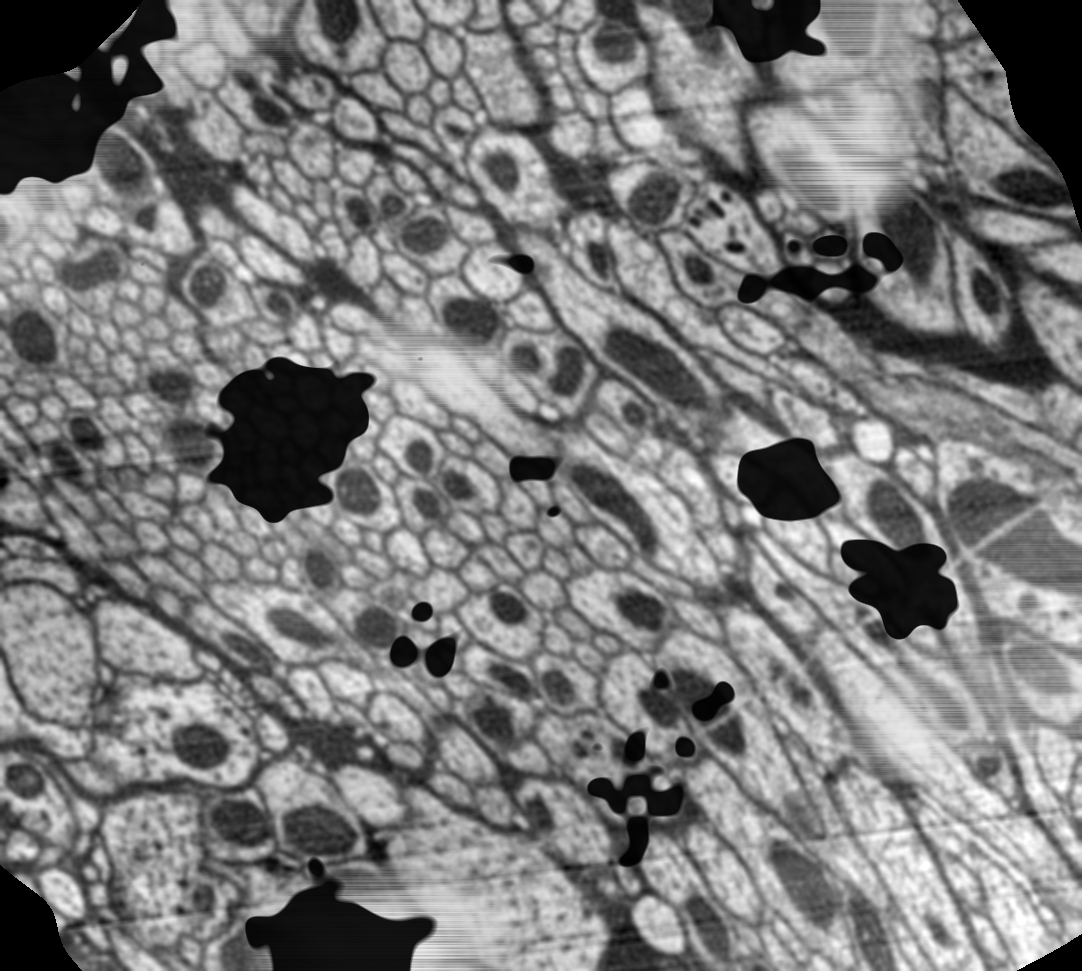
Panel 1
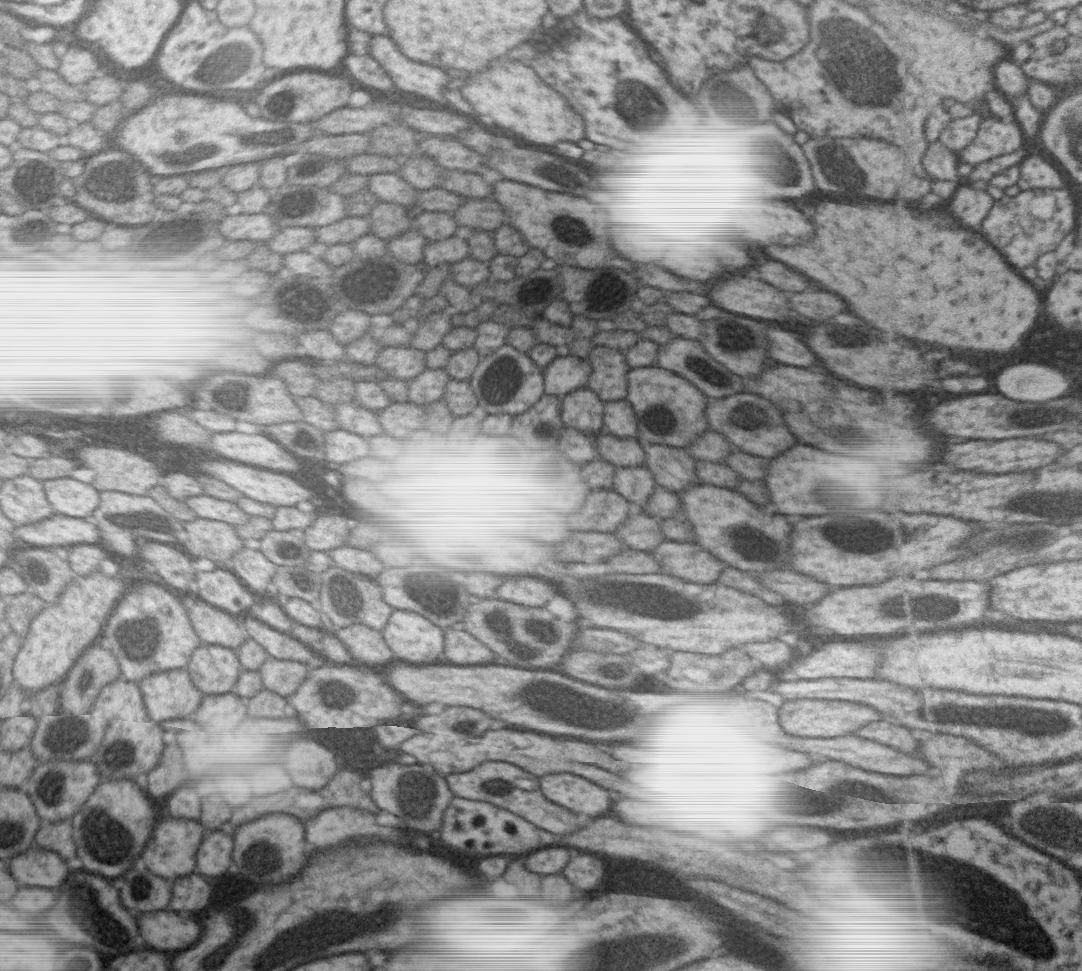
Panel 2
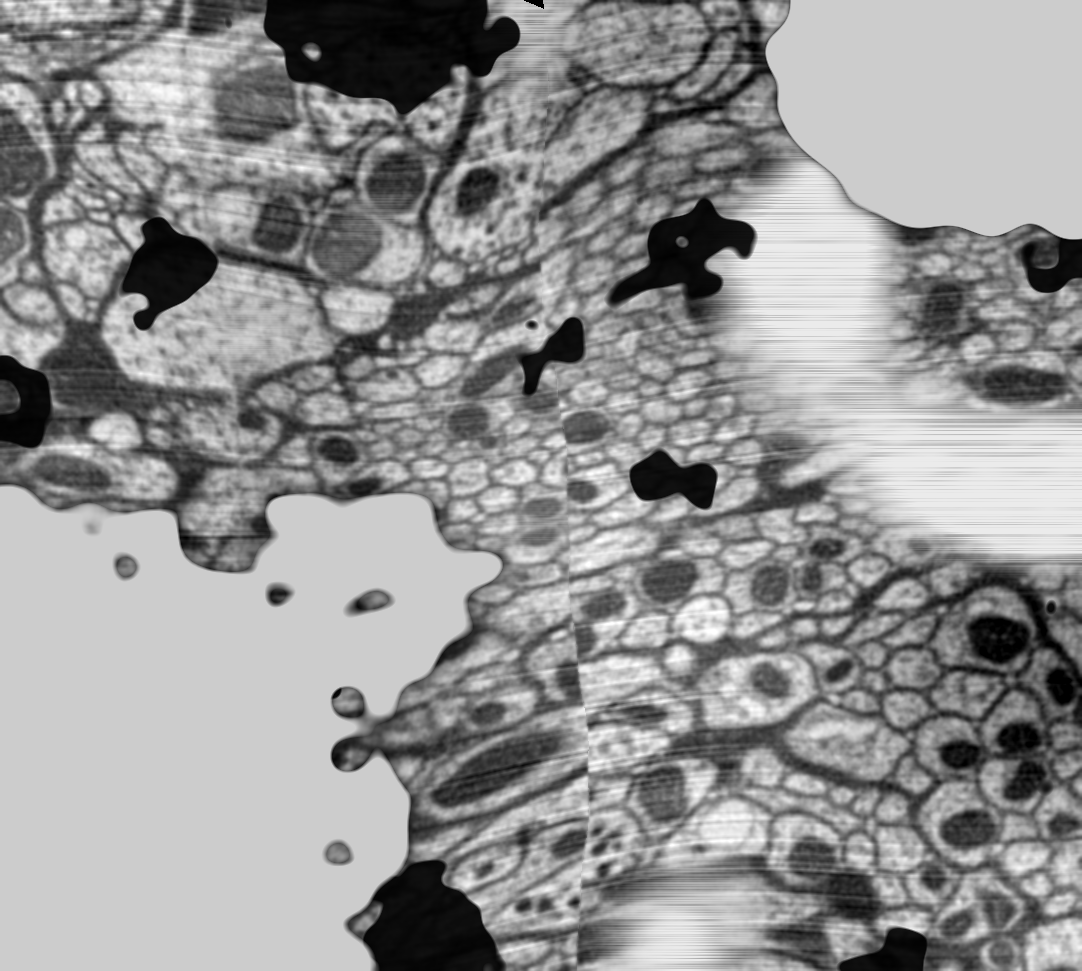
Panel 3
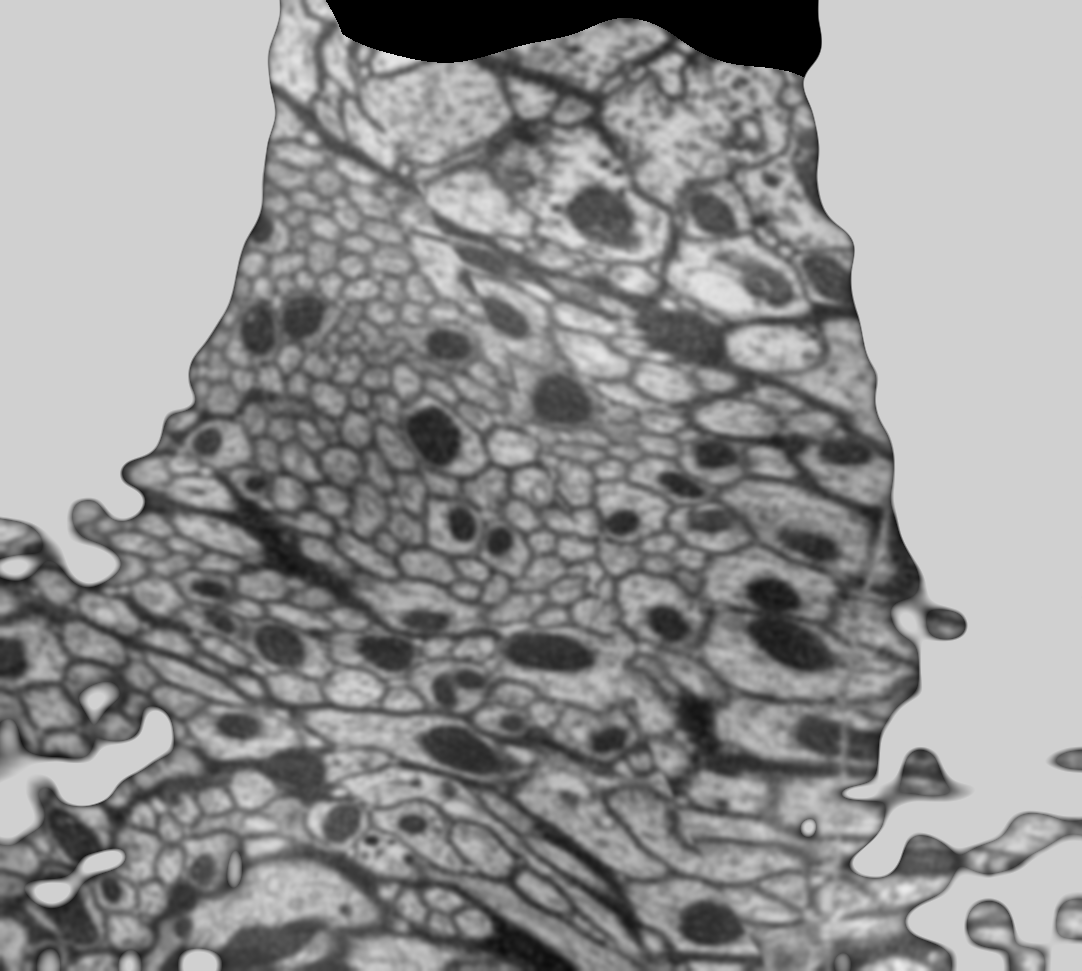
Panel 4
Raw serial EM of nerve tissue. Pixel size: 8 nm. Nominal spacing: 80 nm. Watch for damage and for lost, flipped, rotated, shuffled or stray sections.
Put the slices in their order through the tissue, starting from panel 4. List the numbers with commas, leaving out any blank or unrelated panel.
4, 2, 1, 3

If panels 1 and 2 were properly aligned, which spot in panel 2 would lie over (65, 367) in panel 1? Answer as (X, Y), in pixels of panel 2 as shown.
(229, 239)

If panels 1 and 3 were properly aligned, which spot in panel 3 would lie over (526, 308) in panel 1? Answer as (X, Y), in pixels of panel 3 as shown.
(658, 628)

